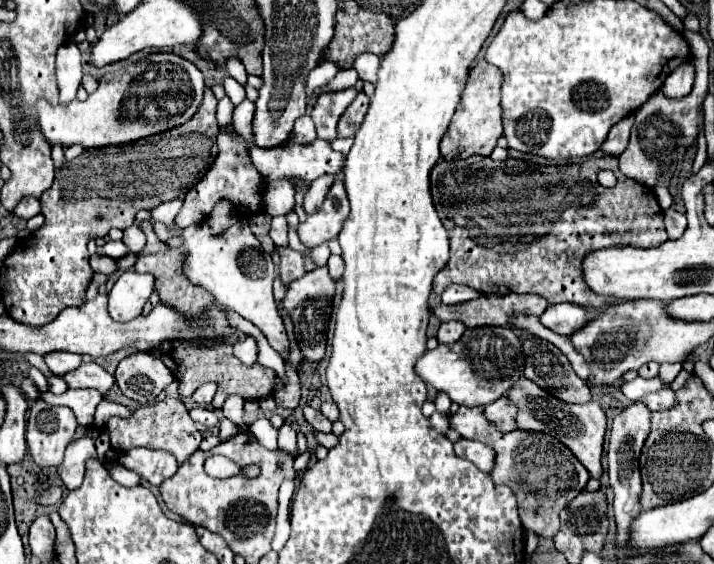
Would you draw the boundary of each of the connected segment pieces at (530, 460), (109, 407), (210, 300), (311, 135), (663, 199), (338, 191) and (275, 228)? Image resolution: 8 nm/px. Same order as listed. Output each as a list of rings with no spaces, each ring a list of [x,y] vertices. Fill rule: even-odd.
[[[459,406],[459,410],[451,416],[451,428],[457,430],[463,438],[479,440],[495,450],[495,466],[491,470],[491,478],[495,484],[507,484],[519,504],[519,518],[527,530],[543,538],[553,538],[559,530],[559,512],[575,494],[579,494],[587,480],[589,472],[581,466],[581,462],[571,454],[567,446],[563,446],[557,438],[539,432],[513,430],[503,434],[485,418],[485,408],[467,408]]]
[[[104,399],[99,403],[95,412],[95,425],[100,427],[107,423],[112,416],[129,417],[133,410],[113,402],[107,402]]]
[[[141,222],[141,230],[145,230],[147,248],[145,248],[145,252],[141,252],[137,256],[135,270],[137,272],[147,272],[147,274],[153,274],[155,276],[155,292],[159,294],[159,302],[161,304],[175,308],[179,314],[183,314],[187,318],[195,318],[195,316],[203,314],[209,306],[219,306],[217,300],[205,288],[201,288],[201,286],[197,286],[197,284],[193,284],[193,282],[187,280],[185,270],[183,270],[185,256],[181,254],[179,248],[173,250],[173,252],[169,252],[169,248],[153,232],[153,226],[149,222]]]
[[[305,114],[303,118],[299,118],[299,122],[295,122],[293,134],[291,134],[291,142],[299,142],[299,144],[311,144],[317,138],[315,134],[315,126],[309,114]]]
[[[655,186],[653,192],[655,192],[657,202],[659,202],[659,206],[661,206],[663,210],[667,210],[667,208],[673,204],[673,198],[671,198],[671,194],[669,194],[669,190],[667,190],[665,186]]]
[[[337,178],[335,186],[331,186],[325,198],[325,204],[297,226],[299,240],[307,248],[315,248],[331,238],[337,238],[347,214],[349,214],[349,198],[343,180]]]
[[[285,216],[273,218],[269,236],[271,236],[275,246],[287,246],[287,220],[285,220]]]

